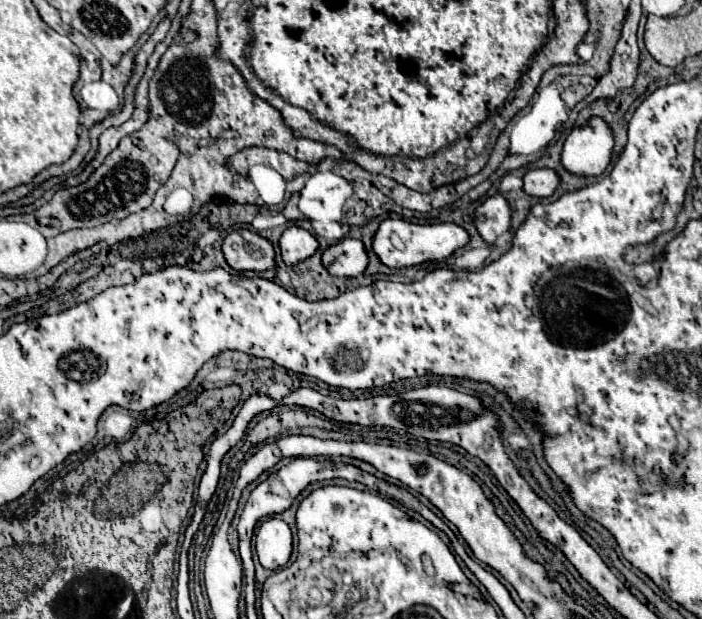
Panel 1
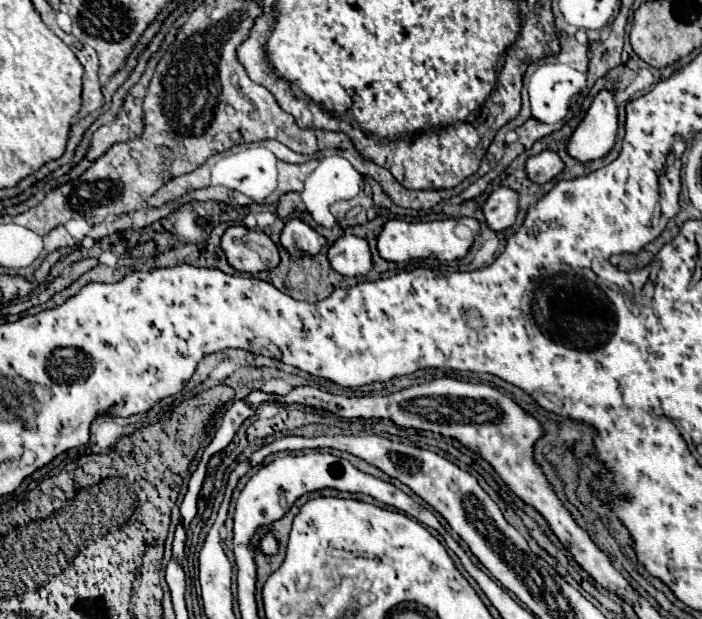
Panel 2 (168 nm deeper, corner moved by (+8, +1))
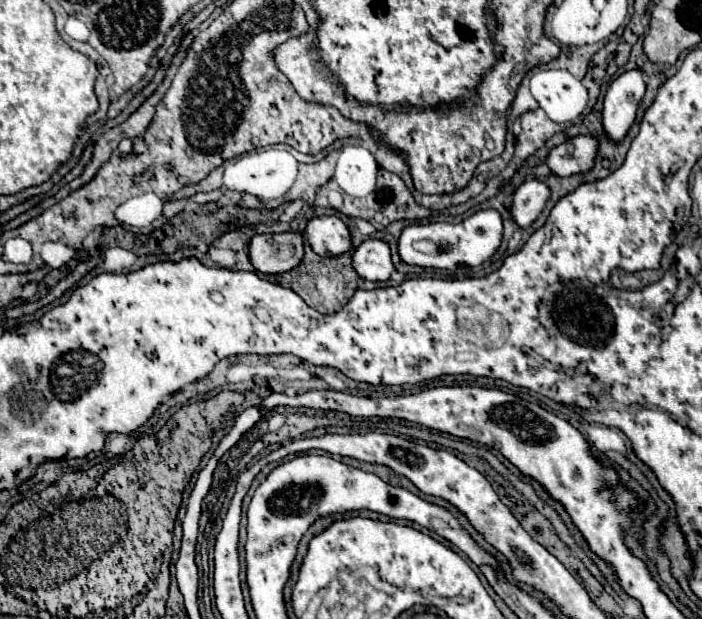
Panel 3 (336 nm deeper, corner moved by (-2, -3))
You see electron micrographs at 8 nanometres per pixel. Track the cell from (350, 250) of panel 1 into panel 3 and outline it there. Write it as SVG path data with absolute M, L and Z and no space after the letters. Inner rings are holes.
M365 240L353 252L353 268L365 280L371 282L389 280L391 272L395 270L391 262L389 244L383 240Z

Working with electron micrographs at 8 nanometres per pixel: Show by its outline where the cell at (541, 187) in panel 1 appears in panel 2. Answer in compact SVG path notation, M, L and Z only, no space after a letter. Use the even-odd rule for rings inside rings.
M541 152L537 156L531 156L527 160L527 166L525 166L525 172L527 172L527 178L535 184L545 184L549 182L551 178L555 178L559 172L563 170L563 162L561 158L555 154L555 152Z

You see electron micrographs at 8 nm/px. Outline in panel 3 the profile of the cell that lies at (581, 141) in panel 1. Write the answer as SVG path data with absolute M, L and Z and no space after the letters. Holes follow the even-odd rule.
M627 70L617 76L605 94L603 104L603 128L613 142L625 138L627 130L635 122L639 102L645 96L645 72Z

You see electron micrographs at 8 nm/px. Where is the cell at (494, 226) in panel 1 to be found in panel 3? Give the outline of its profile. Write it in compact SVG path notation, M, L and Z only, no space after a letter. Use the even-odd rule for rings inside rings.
M527 178L513 196L513 218L521 228L527 228L537 220L549 200L549 186L539 178Z

